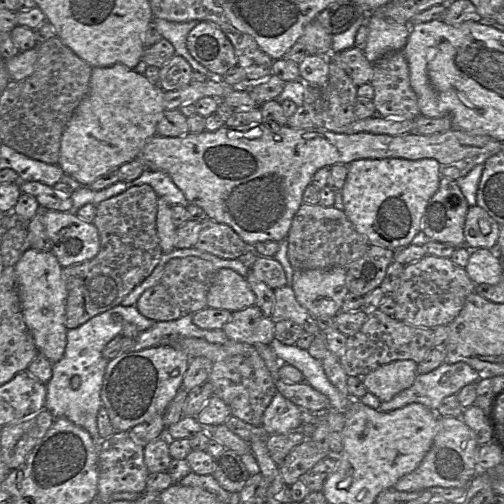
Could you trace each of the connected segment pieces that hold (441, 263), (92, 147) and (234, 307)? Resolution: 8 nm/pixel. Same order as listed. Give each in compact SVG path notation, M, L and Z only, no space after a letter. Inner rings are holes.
M426 255L406 265L400 276L400 284L391 295L396 302L393 317L415 327L435 328L449 325L460 313L469 294L475 292L476 284L469 278L466 269L453 263L450 258Z
M122 64L92 68L88 93L74 111L62 135L58 166L64 175L72 177L81 186L89 186L110 170L119 169L123 164L136 159L144 145L157 135L157 124L165 111L164 92L145 75Z
M228 268L216 271L207 293L207 307L234 312L253 305L255 294L246 278Z

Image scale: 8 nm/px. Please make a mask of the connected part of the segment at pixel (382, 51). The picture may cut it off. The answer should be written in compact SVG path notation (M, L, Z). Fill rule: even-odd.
M373 15L369 16L366 25L369 32L363 54L371 63L389 53L401 51L410 33L409 24L389 22Z

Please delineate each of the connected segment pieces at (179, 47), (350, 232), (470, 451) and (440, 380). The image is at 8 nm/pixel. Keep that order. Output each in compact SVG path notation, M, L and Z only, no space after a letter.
M154 18L154 21L157 25L158 31L160 32L162 38L165 38L166 40L168 40L173 47L175 48L175 54L182 56L191 66L191 68L194 71L198 71L200 73L202 73L203 75L205 75L208 78L221 78L221 77L215 77L213 73L211 73L209 70L207 70L207 68L205 68L202 64L200 64L199 62L197 62L189 53L188 49L187 49L187 36L189 34L189 32L200 22L197 20L192 20L189 22L171 22L171 21L167 21L164 19L157 19Z
M302 204L288 233L288 259L295 270L347 267L362 257L370 244L358 233L343 210L320 204Z
M439 417L438 431L420 465L394 485L397 491L414 492L430 487L467 487L478 473L477 452L480 445L475 433L459 417Z
M465 362L443 363L433 371L418 374L411 387L395 395L391 400L381 402L375 395L367 392L359 400L382 412L403 408L411 403L421 403L432 411L437 411L445 397L457 395L466 385L476 383L479 373Z

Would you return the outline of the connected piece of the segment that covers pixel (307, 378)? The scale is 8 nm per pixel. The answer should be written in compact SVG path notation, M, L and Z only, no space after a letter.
M276 338L272 340L270 346L281 363L290 364L301 371L304 376L302 383L309 384L328 397L332 409L342 414L349 409L353 398L342 395L329 381L324 372L322 360L315 359L308 350L301 349L296 344L286 345Z

